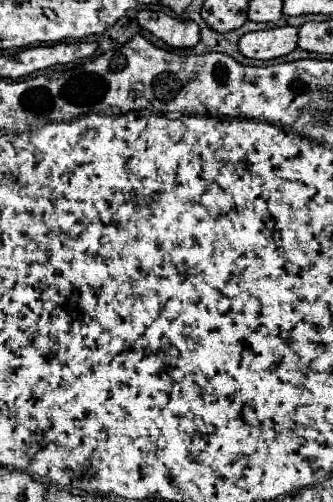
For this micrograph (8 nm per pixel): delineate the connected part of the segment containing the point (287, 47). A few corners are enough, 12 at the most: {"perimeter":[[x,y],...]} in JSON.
{"perimeter":[[297,27],[251,31],[239,39],[249,59],[269,61],[297,47]]}

